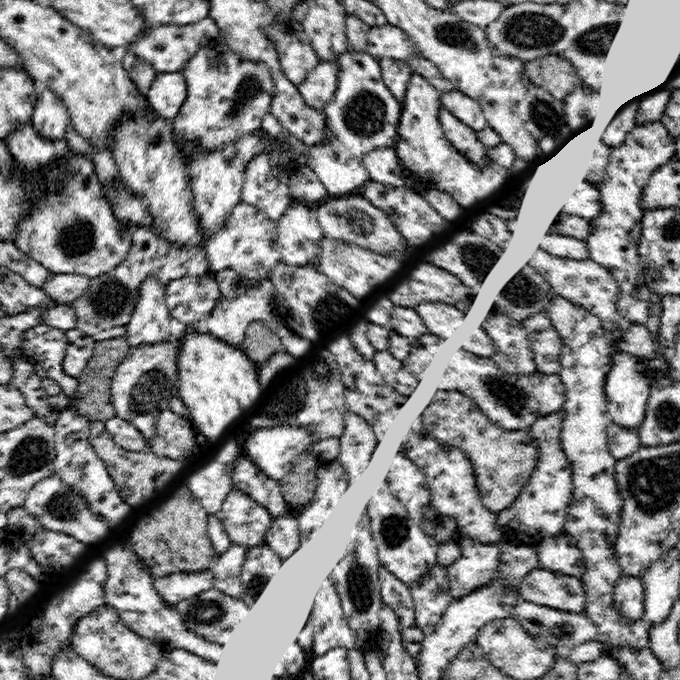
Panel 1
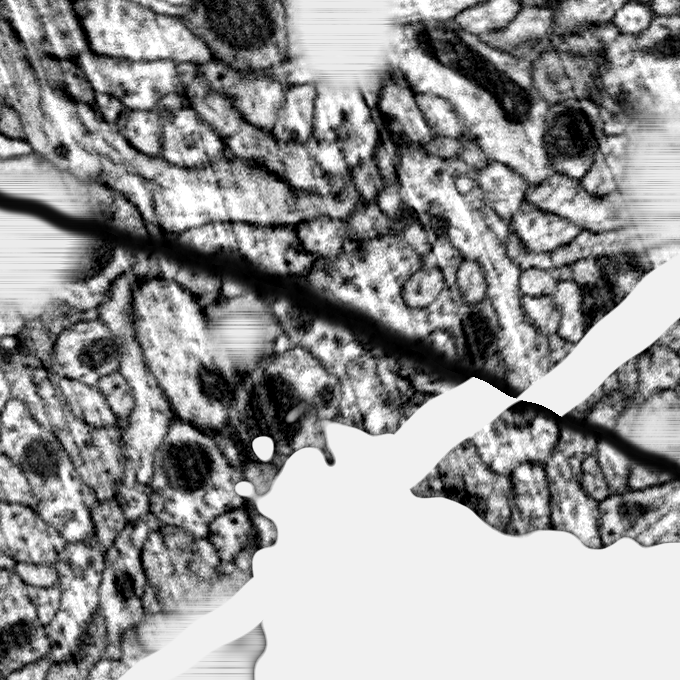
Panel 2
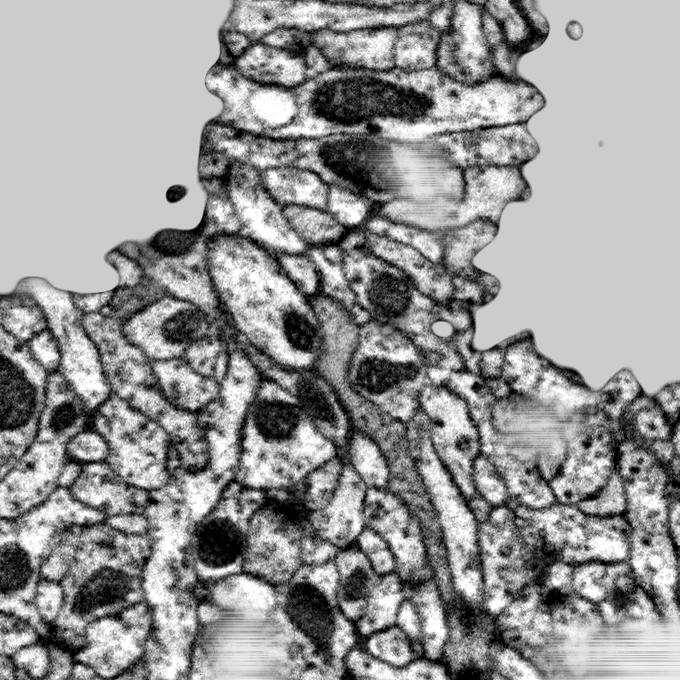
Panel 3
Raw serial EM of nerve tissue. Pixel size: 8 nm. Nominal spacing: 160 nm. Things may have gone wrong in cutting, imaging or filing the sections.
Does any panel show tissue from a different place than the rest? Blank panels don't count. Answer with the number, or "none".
none

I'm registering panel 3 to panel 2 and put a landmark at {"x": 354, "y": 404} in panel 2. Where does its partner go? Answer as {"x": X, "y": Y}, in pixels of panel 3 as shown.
{"x": 441, "y": 379}

